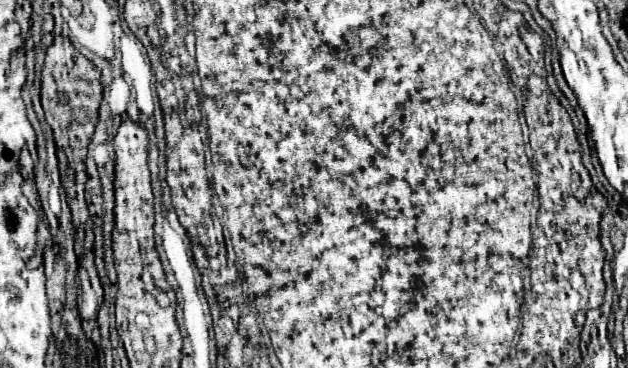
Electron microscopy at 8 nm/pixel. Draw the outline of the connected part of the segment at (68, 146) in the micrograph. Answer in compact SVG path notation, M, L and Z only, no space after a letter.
M62 35L54 37L54 43L46 51L46 61L42 65L42 89L40 89L40 95L42 95L42 109L44 109L44 115L46 115L46 121L54 131L56 151L62 151L64 159L68 159L66 153L70 155L70 153L78 153L78 151L88 151L90 139L94 135L94 127L98 123L98 109L100 109L100 101L104 99L104 91L102 91L102 81L100 81L100 69L92 61L88 61L70 43L68 37L62 37Z

